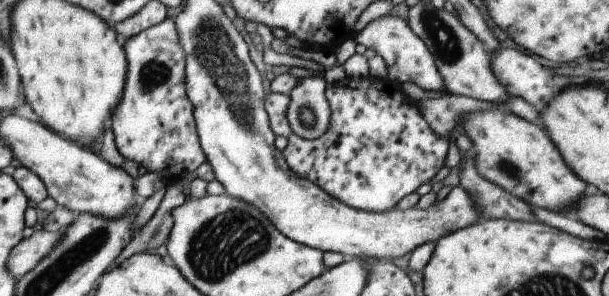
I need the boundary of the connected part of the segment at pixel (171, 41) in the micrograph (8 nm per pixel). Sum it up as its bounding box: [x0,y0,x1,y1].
[110,18,204,183]

